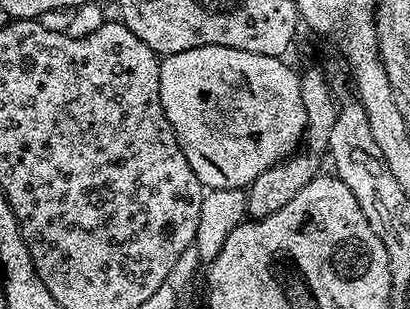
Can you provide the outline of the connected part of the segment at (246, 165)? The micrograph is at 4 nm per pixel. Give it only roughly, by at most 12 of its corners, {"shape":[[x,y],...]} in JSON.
{"shape":[[198,47],[159,64],[204,188],[246,189],[300,146],[300,76]]}

